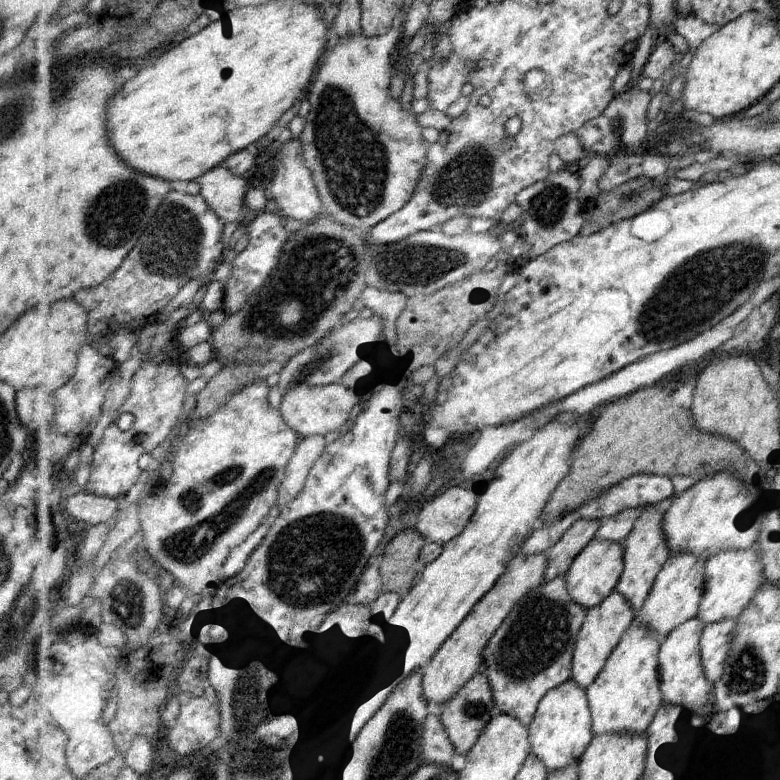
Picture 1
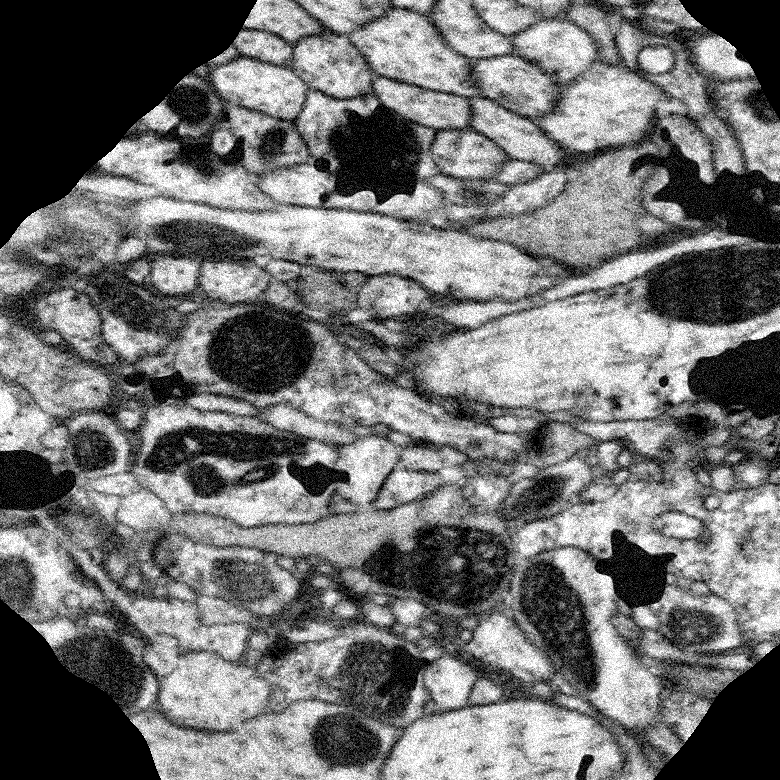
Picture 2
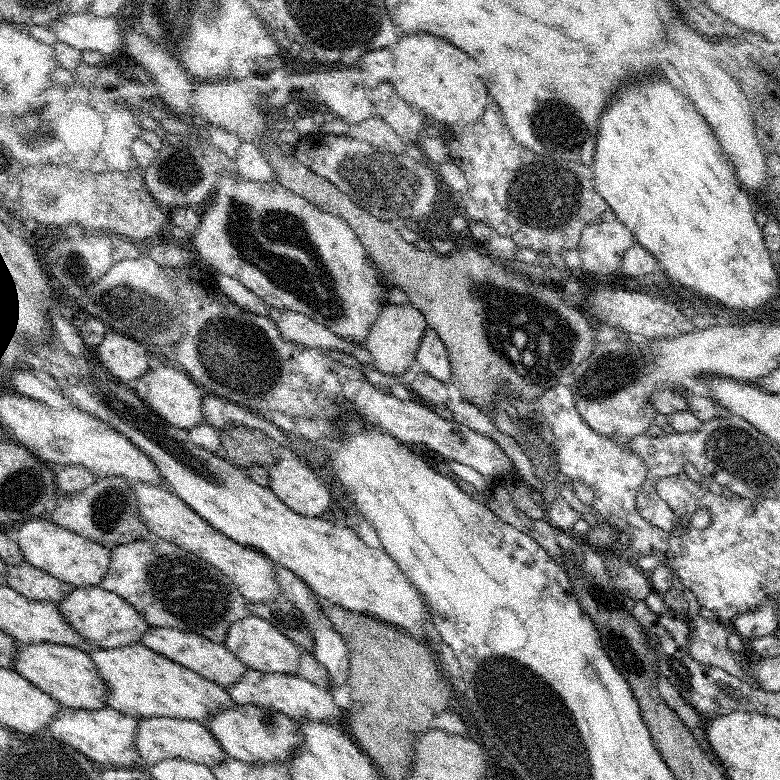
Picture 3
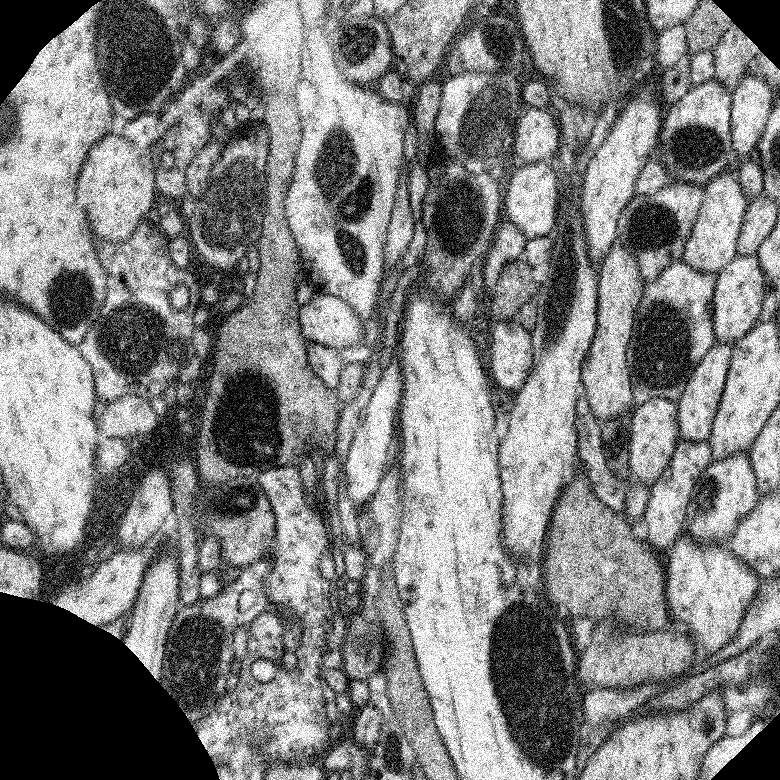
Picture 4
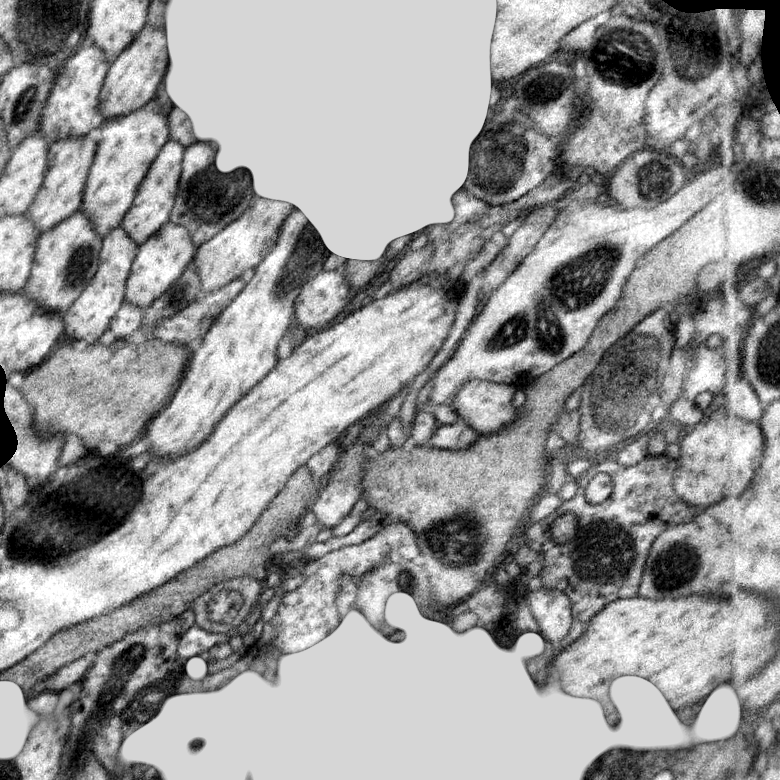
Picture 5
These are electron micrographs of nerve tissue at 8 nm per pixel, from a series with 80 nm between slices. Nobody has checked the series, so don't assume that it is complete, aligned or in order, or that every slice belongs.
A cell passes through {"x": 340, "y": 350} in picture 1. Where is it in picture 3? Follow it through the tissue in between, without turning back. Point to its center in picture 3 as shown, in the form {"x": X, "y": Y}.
{"x": 433, "y": 360}

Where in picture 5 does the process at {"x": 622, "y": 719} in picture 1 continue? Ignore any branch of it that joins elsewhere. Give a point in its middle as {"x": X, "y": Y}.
{"x": 124, "y": 146}

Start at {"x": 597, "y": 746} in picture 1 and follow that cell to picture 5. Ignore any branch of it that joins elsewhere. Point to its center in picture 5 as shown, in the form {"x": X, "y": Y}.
{"x": 128, "y": 81}

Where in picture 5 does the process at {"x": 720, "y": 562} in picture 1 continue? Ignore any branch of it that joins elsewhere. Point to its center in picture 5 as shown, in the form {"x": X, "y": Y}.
{"x": 0, "y": 256}

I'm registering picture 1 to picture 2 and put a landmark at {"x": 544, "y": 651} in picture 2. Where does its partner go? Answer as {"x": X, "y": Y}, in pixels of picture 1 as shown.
{"x": 317, "y": 147}

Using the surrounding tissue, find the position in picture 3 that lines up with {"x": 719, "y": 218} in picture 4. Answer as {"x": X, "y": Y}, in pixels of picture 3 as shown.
{"x": 62, "y": 551}

